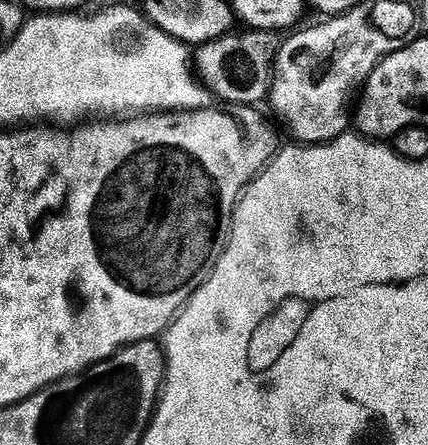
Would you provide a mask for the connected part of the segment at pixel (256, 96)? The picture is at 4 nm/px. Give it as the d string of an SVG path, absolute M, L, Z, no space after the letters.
M241 29L198 46L195 51L195 71L202 83L217 95L222 104L257 107L270 98L277 55L283 42L275 31Z

